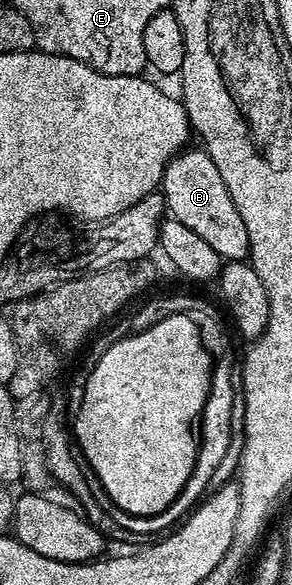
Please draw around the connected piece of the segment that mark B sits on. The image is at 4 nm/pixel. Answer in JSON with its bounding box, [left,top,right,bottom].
[160,147,250,262]

